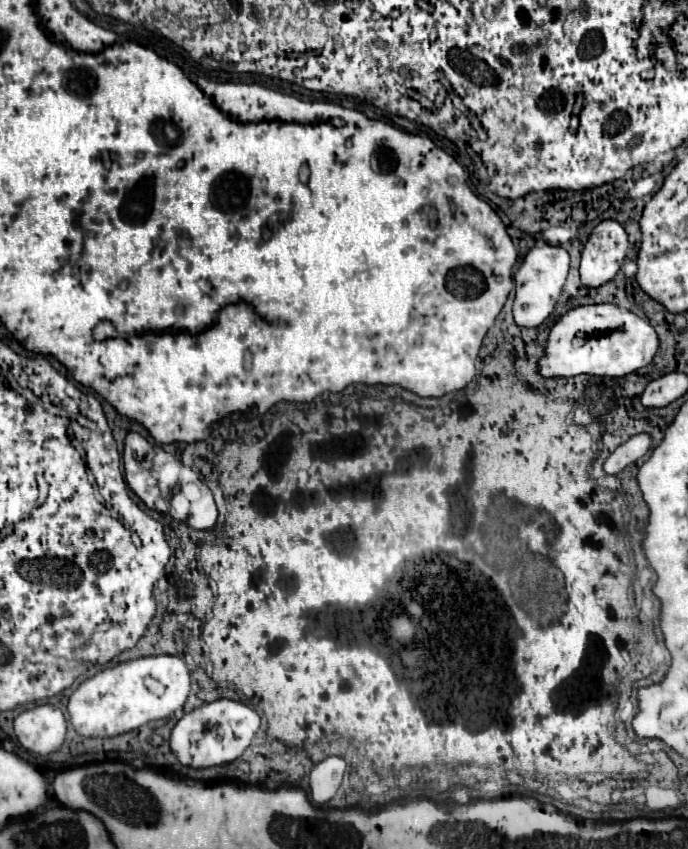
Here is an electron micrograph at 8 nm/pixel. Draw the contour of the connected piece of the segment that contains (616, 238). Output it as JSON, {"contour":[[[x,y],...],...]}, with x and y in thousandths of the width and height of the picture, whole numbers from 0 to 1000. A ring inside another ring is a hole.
{"contour":[[[875,260],[863,267],[843,310],[852,338],[872,338],[895,326],[913,296],[913,277],[898,260]]]}

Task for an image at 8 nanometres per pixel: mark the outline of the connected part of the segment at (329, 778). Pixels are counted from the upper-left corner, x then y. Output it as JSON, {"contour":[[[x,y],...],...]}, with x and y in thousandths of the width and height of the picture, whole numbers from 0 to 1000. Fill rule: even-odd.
{"contour":[[[474,892],[471,896],[465,896],[453,908],[451,908],[451,932],[453,932],[453,941],[459,946],[474,946],[480,943],[500,915],[503,908],[503,899],[494,892]]]}

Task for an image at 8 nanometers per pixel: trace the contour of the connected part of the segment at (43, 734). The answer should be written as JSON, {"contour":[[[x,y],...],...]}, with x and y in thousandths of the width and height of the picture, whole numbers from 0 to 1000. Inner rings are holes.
{"contour":[[[52,830],[20,847],[20,861],[32,880],[55,889],[73,889],[96,870],[96,847],[78,830]]]}

